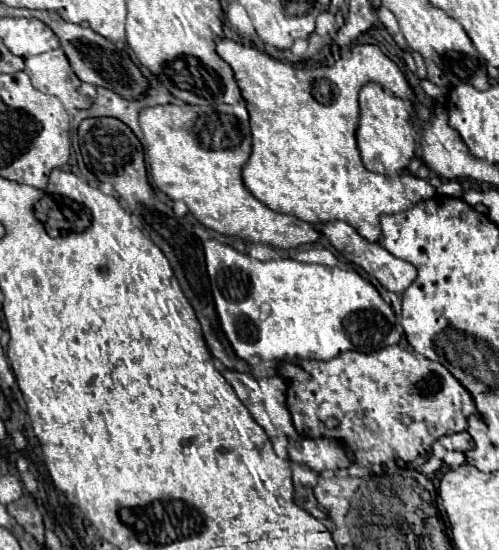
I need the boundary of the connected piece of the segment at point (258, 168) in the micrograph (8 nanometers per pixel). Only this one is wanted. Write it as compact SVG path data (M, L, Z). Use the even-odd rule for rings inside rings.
M216 40L218 56L234 70L236 84L246 100L250 114L252 150L242 166L244 188L262 204L274 212L292 214L308 224L342 220L348 222L368 242L380 240L380 216L388 212L402 212L414 206L414 200L426 200L434 196L434 187L427 180L416 178L408 172L386 176L368 172L360 160L356 146L356 122L358 122L358 90L370 80L378 82L398 98L412 96L412 88L398 70L398 66L386 58L378 46L360 44L354 46L348 58L340 58L334 66L320 66L314 70L298 70L286 62L278 62L256 48L246 48L234 40Z

